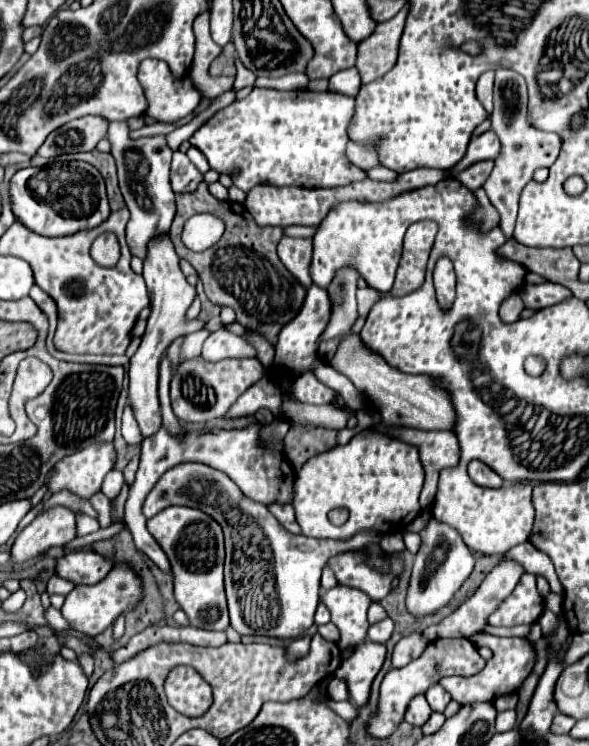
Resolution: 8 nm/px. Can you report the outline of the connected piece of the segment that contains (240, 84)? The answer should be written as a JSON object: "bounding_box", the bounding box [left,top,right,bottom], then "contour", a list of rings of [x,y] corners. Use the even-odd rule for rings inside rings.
{"bounding_box":[233,58,256,90],"contour":[[[238,58],[235,59],[235,67],[237,73],[235,80],[239,81],[235,81],[233,86],[234,90],[240,90],[246,86],[252,86],[256,80],[256,75],[242,65],[242,62]]]}

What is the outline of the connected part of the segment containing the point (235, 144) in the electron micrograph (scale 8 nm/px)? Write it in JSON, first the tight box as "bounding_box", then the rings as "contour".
{"bounding_box":[190,88,366,192],"contour":[[[254,88],[246,98],[234,100],[224,110],[216,112],[204,126],[200,126],[190,144],[196,146],[208,160],[210,168],[218,174],[228,174],[240,190],[248,192],[256,184],[272,186],[304,186],[304,188],[332,188],[346,186],[366,176],[364,170],[350,164],[346,158],[348,122],[354,114],[354,98],[338,92],[310,92],[310,90],[272,90]]]}

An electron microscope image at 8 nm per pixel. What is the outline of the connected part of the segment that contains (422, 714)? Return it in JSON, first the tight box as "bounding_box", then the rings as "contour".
{"bounding_box":[404,694,432,726],"contour":[[[418,694],[408,702],[408,710],[406,710],[404,720],[410,722],[412,726],[422,726],[430,718],[430,714],[432,714],[432,708],[428,706],[426,698],[422,694]]]}

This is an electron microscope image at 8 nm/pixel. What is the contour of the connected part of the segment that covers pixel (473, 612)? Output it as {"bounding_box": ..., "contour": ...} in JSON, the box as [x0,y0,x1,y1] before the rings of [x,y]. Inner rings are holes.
{"bounding_box":[424,558,526,640],"contour":[[[510,558],[500,560],[500,562],[488,572],[488,576],[484,578],[484,582],[482,582],[480,588],[476,590],[476,594],[474,594],[472,598],[468,598],[468,600],[466,600],[458,610],[454,610],[450,616],[446,616],[440,624],[434,624],[434,626],[426,628],[426,630],[424,630],[424,636],[426,636],[428,640],[436,640],[436,638],[456,638],[456,636],[460,636],[460,638],[470,638],[472,634],[476,634],[476,632],[486,624],[486,616],[492,614],[498,607],[498,604],[514,590],[514,586],[518,584],[518,580],[520,580],[520,576],[522,576],[524,572],[526,572],[524,566],[518,564],[518,562],[514,562],[514,560],[510,560]]]}

